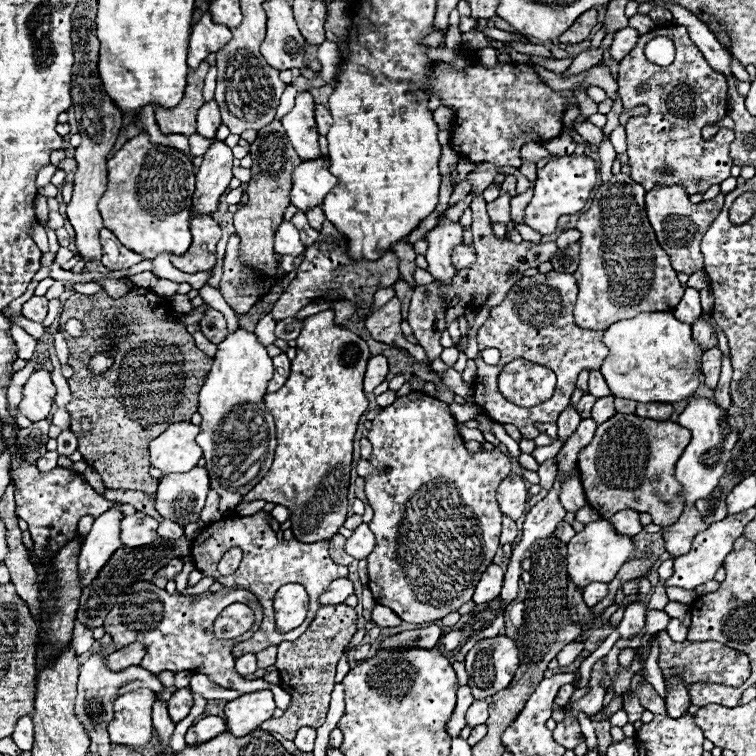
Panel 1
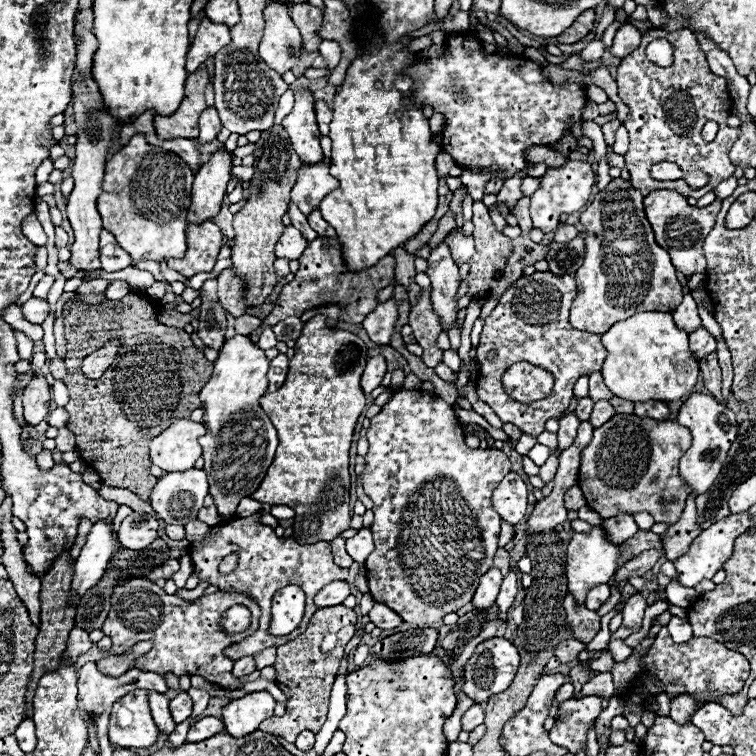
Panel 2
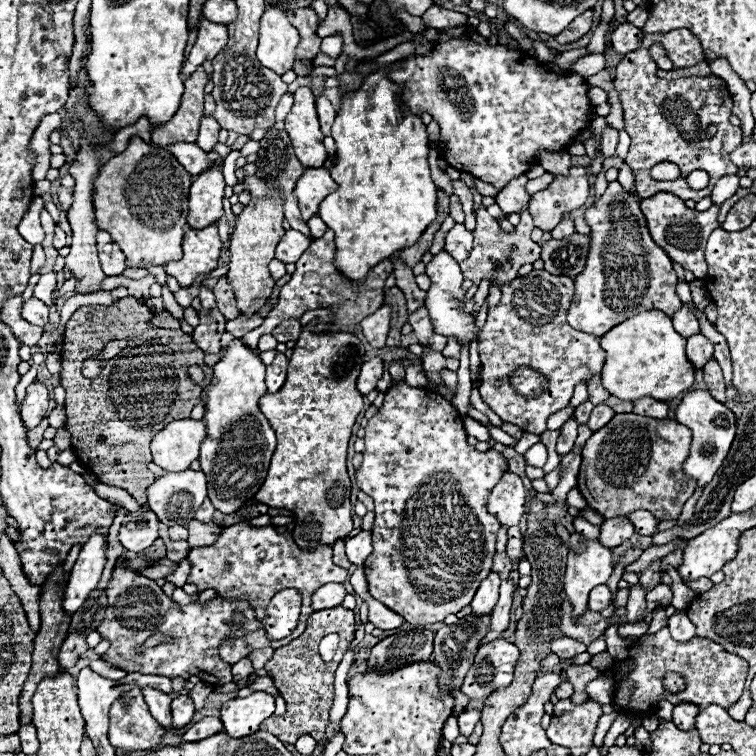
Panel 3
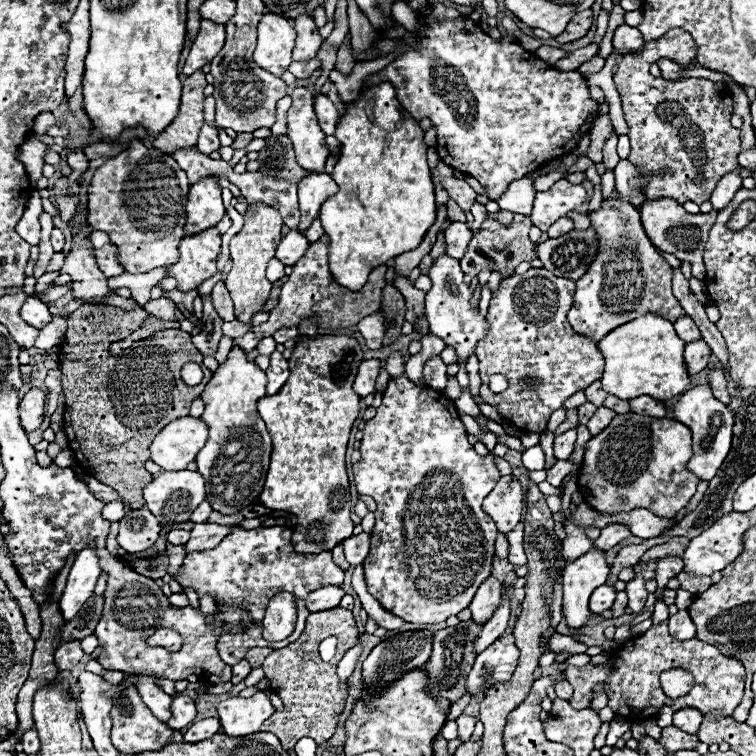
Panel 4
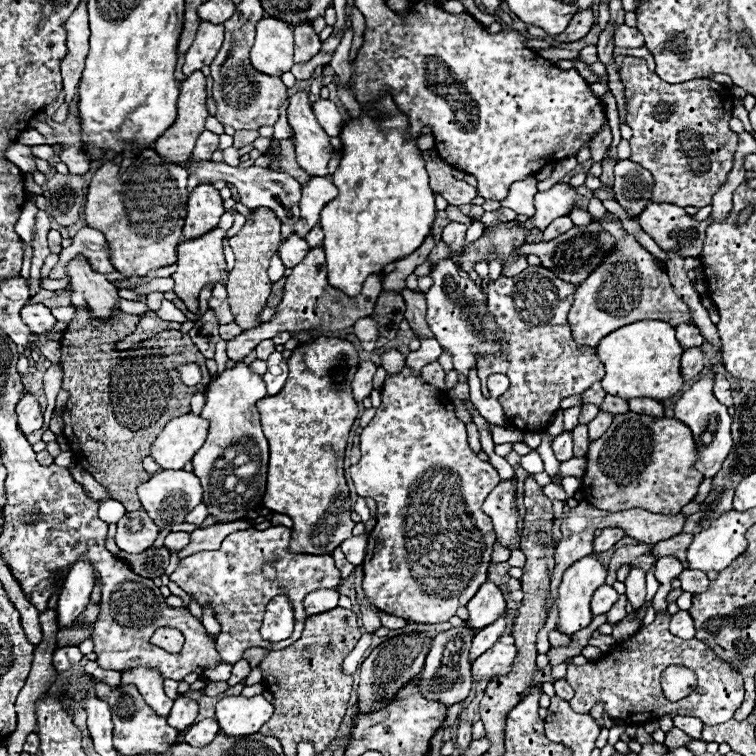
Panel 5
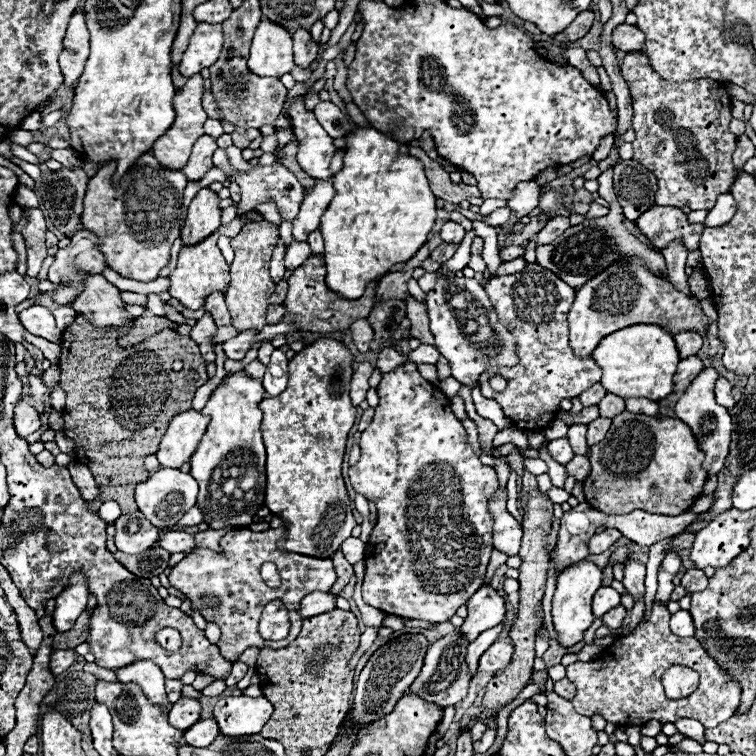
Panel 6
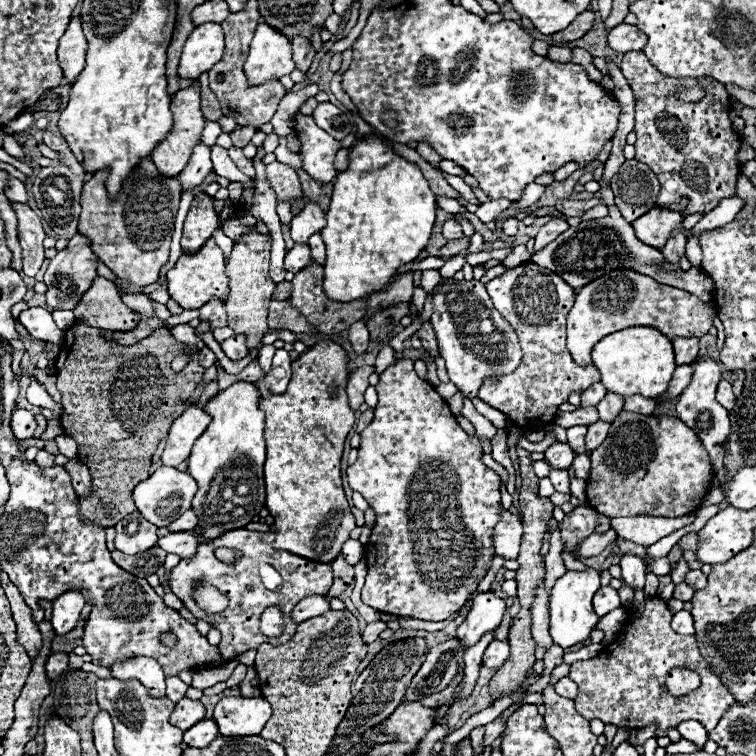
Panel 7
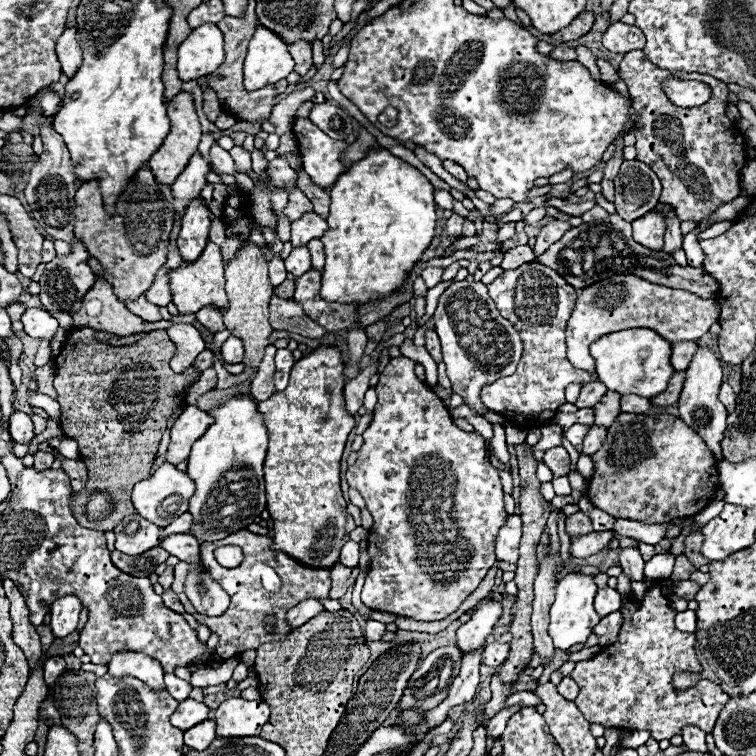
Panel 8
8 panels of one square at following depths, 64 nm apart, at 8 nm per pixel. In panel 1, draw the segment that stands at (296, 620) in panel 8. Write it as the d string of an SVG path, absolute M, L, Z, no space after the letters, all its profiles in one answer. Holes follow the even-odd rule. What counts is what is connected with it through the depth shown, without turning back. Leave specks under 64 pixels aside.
M338 578L338 580L334 580L330 586L328 586L328 590L320 596L320 602L322 604L342 604L350 594L354 594L354 584L352 584L352 580L348 580L348 578Z

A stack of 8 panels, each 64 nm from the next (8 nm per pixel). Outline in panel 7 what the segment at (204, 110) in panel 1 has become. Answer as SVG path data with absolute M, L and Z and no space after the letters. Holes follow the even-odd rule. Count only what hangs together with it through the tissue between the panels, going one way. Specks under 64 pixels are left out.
M204 142L196 144L192 150L192 156L188 160L188 166L180 172L180 180L182 180L182 190L194 188L198 184L202 184L202 180L212 172L212 160L210 160L210 146L206 146Z

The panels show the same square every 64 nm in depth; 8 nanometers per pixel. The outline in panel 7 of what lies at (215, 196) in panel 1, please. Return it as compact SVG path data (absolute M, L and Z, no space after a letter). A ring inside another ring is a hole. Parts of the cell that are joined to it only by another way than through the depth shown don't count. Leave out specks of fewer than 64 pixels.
M200 192L190 206L190 212L184 220L184 234L182 234L182 250L196 252L220 226L218 212L214 210L214 198L206 192Z

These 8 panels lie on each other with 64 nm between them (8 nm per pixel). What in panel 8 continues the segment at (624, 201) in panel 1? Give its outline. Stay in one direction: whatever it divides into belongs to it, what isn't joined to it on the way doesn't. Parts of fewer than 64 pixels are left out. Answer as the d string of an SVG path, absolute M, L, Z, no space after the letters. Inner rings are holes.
M614 274L586 286L576 300L572 316L566 326L566 344L568 344L568 360L582 370L594 370L594 358L590 356L590 344L598 338L626 330L626 328L652 328L668 342L682 340L698 340L704 336L710 326L718 320L720 308L712 298L700 298L686 290L676 290L668 286L652 284L634 274Z

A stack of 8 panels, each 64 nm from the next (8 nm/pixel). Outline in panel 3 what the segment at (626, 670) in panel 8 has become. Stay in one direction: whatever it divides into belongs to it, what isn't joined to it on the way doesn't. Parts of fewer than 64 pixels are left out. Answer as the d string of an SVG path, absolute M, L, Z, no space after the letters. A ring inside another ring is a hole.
M662 628L646 640L638 640L634 646L630 646L630 660L634 664L634 670L616 684L614 692L614 704L618 704L624 712L636 710L642 714L650 714L662 698L672 704L696 702L696 706L700 708L708 704L720 704L722 708L728 708L732 702L736 702L736 698L740 698L748 676L748 662L744 658L726 652L720 644L708 638L696 636L692 638L692 642L672 642L668 628ZM582 664L582 666L570 666L566 676L568 676L568 682L572 682L572 686L574 686L574 694L572 694L570 700L574 704L580 704L580 702L584 702L584 698L588 698L586 684L592 682L594 678L602 676L602 672L598 672L590 664ZM668 672L684 676L686 688L680 694L666 692L662 680Z

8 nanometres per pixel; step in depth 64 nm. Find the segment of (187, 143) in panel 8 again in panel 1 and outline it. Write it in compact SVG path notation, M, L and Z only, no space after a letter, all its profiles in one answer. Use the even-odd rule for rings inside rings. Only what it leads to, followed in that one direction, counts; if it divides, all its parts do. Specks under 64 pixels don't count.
M202 62L196 70L188 72L188 84L184 98L174 108L156 106L156 122L164 134L192 136L196 132L196 110L204 104L202 86L210 64Z

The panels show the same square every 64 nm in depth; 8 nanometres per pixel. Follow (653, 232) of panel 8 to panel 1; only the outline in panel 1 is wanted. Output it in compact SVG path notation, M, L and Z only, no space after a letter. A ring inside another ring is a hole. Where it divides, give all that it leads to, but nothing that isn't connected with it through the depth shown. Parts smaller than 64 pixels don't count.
M674 184L674 186L654 186L652 190L646 192L648 220L650 220L652 228L656 230L660 246L670 254L672 268L676 272L694 274L694 272L704 268L700 242L702 242L702 236L708 230L708 226L714 222L716 214L720 214L722 204L724 204L724 194L722 192L716 198L708 200L708 202L692 204L690 198L688 198L688 192L680 184Z

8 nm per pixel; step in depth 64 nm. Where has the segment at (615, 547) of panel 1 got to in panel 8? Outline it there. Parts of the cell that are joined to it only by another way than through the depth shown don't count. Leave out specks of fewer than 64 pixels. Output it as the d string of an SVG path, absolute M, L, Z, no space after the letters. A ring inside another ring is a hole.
M580 572L566 574L562 580L556 582L556 594L554 594L554 604L550 608L550 628L548 634L554 640L554 646L558 650L568 650L574 644L584 644L588 636L592 634L592 628L600 622L600 616L594 610L592 598L596 596L596 582L594 576L586 576Z

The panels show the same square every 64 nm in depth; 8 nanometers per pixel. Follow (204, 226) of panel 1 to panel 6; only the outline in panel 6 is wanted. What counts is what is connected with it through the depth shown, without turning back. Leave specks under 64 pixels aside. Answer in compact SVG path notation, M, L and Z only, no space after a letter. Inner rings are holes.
M236 217L231 223L220 226L218 232L206 236L202 242L192 244L192 246L182 246L182 250L178 254L178 266L170 274L172 286L170 286L168 292L176 300L180 300L184 304L184 308L198 310L204 304L208 294L212 294L216 290L222 290L222 292L226 290L226 286L228 286L228 264L226 264L226 260L224 260L224 256L218 248L218 238L222 235L233 238L240 232L242 226L249 221L251 220L246 217Z

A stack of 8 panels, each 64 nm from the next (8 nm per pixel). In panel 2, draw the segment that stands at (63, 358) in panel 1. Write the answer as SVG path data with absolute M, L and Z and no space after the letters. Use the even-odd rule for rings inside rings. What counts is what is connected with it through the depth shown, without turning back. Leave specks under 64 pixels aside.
M65 307L62 317L55 320L54 323L54 337L56 352L60 358L66 358L66 338L64 338L64 318L67 314L67 307Z

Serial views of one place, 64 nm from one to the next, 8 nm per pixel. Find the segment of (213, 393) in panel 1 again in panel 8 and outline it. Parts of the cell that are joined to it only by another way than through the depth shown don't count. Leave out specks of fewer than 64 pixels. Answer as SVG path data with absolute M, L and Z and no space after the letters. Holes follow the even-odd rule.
M250 394L228 396L208 414L214 416L214 424L192 446L186 470L196 482L196 494L190 498L188 510L194 516L190 532L202 542L214 542L246 528L266 508L262 466L268 448L268 434L264 418L256 408L256 400Z

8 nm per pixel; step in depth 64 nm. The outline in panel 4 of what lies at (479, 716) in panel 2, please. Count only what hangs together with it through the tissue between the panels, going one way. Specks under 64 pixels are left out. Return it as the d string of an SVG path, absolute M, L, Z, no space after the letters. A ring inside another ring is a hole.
M462 714L462 716L456 718L456 722L458 722L458 736L460 736L460 740L462 740L462 742L468 742L470 736L472 736L476 718L474 718L474 716L466 716L466 714Z

